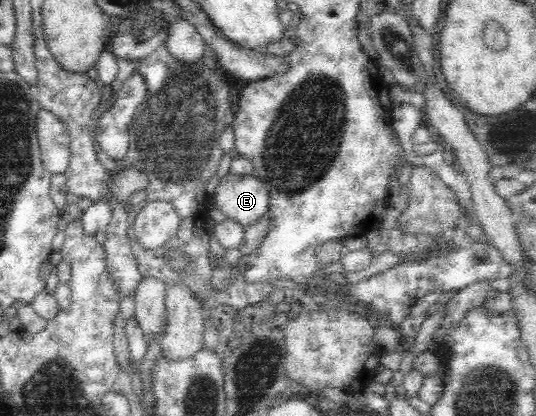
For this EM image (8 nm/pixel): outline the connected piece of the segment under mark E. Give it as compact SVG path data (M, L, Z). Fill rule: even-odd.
M237 154L232 158L230 173L220 180L212 199L217 209L227 219L242 226L251 226L269 213L270 193L261 180L254 176L254 165L247 158Z

